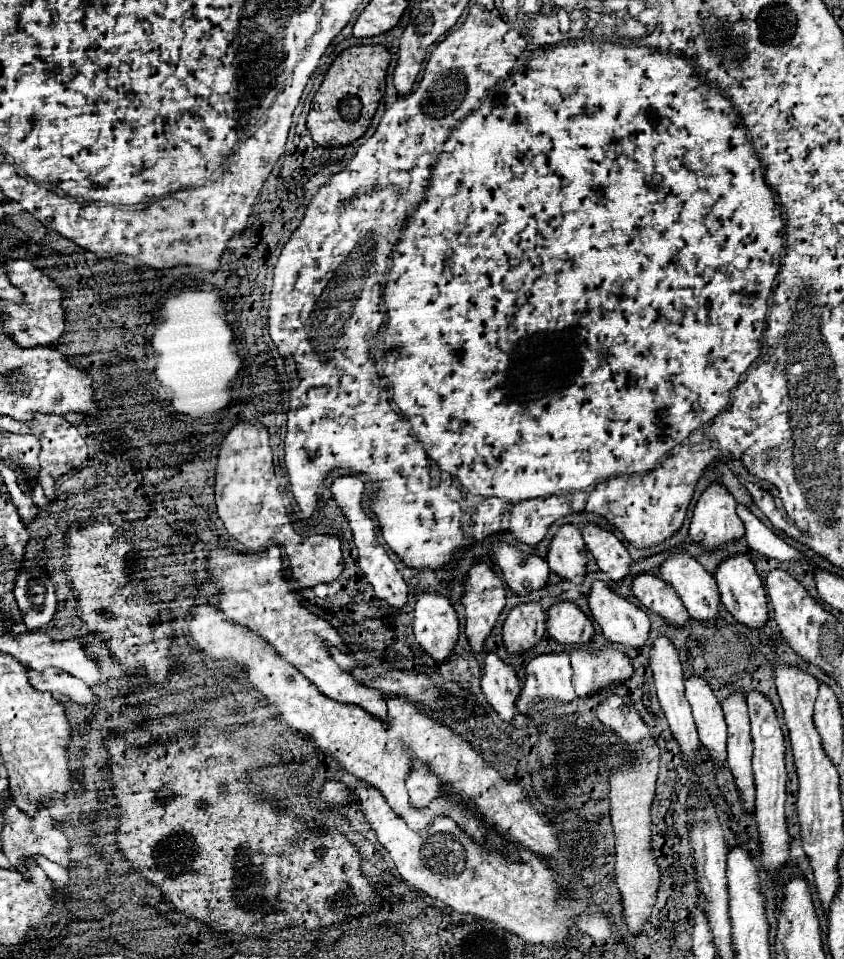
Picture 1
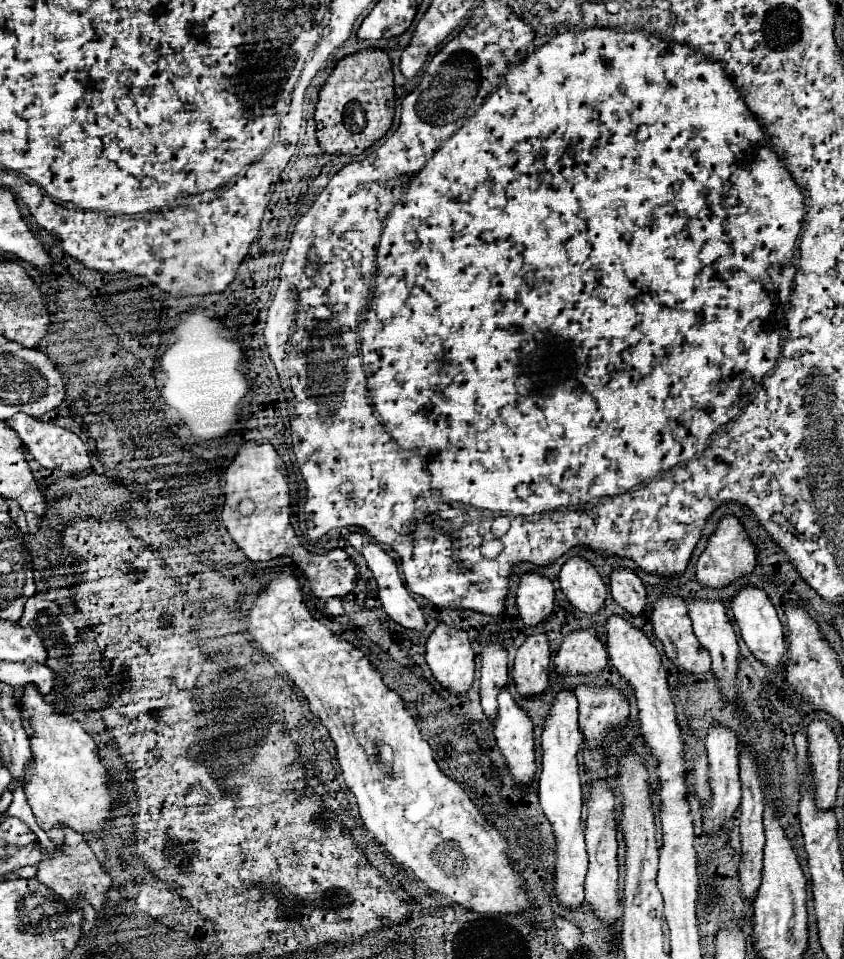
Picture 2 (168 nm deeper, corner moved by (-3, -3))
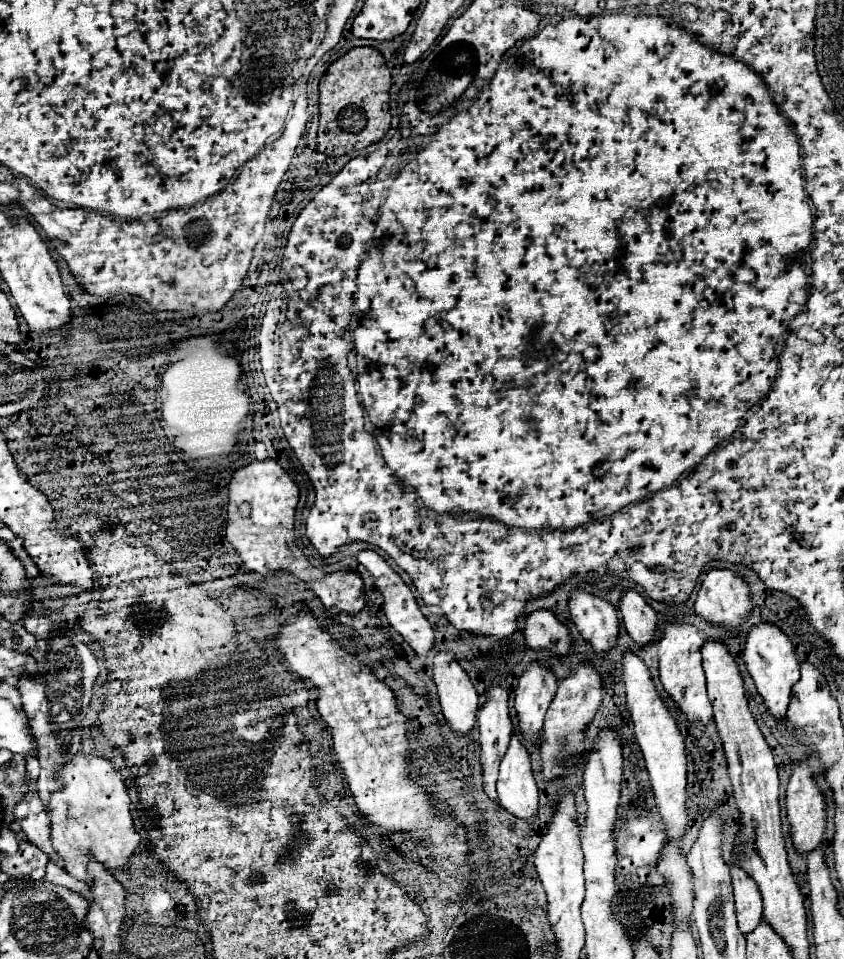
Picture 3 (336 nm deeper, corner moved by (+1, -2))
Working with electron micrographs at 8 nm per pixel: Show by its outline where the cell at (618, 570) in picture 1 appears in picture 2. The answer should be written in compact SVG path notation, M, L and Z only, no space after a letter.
M614 570L610 576L610 592L618 606L622 606L630 616L644 616L646 588L632 570Z

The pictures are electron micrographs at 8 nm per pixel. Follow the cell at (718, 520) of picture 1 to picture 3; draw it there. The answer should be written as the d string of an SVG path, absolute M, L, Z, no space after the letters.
M710 569L700 585L694 609L706 621L740 627L752 611L746 579L730 569Z

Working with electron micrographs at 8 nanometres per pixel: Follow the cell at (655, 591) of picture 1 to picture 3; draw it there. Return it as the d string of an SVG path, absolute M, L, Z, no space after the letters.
M672 621L666 623L658 645L658 661L660 661L660 681L664 689L672 695L672 699L678 703L678 707L686 713L690 721L702 721L708 723L712 719L712 705L706 695L706 679L702 669L702 657L700 647L706 641L704 633L700 633L698 627L684 621Z

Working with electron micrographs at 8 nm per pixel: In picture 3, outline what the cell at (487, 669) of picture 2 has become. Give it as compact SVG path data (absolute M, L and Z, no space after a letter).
M500 685L486 689L486 703L478 711L478 731L482 747L482 769L484 769L484 791L496 801L496 777L498 763L506 753L512 721L508 715L508 691Z

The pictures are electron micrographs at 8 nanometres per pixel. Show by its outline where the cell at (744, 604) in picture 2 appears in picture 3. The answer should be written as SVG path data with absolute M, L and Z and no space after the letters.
M760 621L760 623L756 623L750 629L750 633L746 637L746 643L744 643L744 661L746 661L750 677L754 679L754 685L758 689L758 693L764 697L766 707L770 709L770 713L774 717L782 719L786 715L786 701L790 701L790 689L800 679L798 659L794 655L792 641L774 623Z

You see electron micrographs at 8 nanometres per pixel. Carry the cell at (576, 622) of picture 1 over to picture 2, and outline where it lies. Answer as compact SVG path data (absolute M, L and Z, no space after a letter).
M584 630L570 632L554 658L554 670L558 676L578 674L598 676L606 668L606 664L608 664L606 646L596 636Z

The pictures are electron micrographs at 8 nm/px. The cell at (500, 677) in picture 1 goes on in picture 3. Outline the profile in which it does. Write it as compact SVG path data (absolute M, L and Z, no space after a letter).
M512 733L508 751L500 761L500 773L496 781L500 805L520 817L532 819L538 811L538 787L530 767L530 753Z

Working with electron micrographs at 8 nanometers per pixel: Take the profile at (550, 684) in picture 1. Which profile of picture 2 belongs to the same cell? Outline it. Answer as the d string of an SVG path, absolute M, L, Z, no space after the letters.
M558 692L556 704L542 732L542 774L538 780L540 806L552 824L556 840L554 862L554 892L558 904L568 910L578 910L584 902L584 876L588 872L588 854L584 846L582 826L582 788L578 776L578 750L584 744L582 730L578 726L578 700L574 692Z

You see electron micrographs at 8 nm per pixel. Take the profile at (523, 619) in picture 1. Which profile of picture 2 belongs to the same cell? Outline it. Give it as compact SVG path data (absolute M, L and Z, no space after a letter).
M532 634L518 648L514 660L514 682L522 698L538 698L548 690L550 648L546 634Z

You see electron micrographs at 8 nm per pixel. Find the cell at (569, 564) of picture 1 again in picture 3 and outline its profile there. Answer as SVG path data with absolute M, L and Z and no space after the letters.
M580 587L570 593L568 607L582 639L592 643L598 653L606 653L618 635L616 607L594 593L586 593Z

